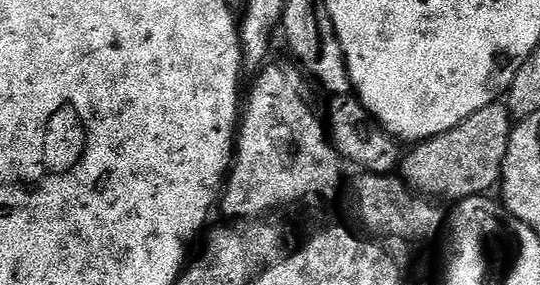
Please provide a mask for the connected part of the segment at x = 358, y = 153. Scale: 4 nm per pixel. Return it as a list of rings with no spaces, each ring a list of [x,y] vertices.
[[[356,95],[334,96],[328,101],[327,131],[333,149],[346,165],[354,164],[362,173],[371,176],[392,176],[400,169],[403,157],[402,141],[396,140],[372,114],[361,105]]]

